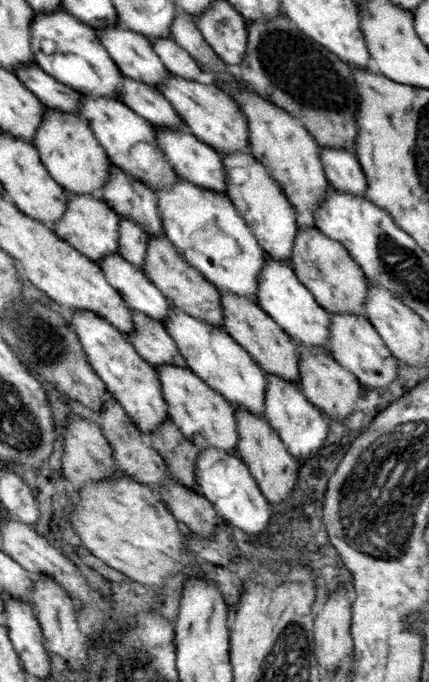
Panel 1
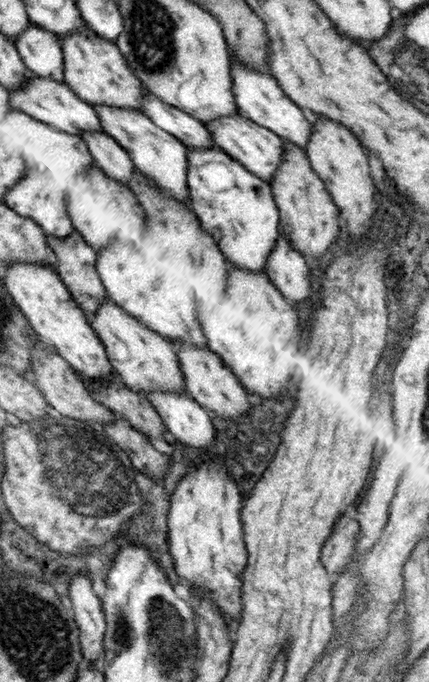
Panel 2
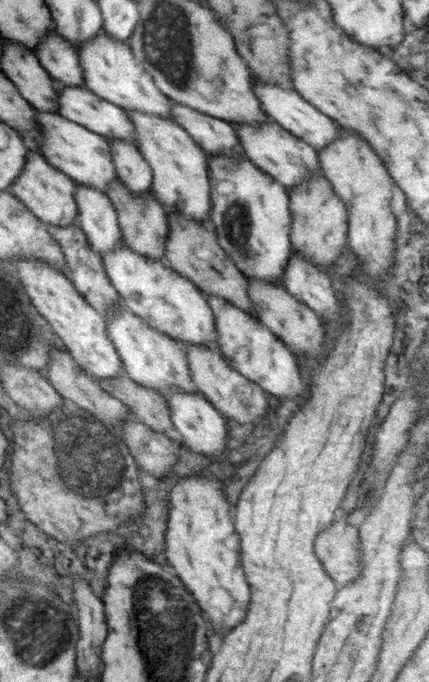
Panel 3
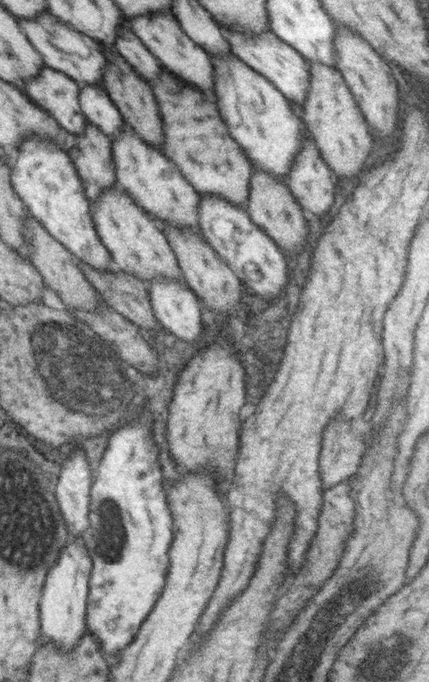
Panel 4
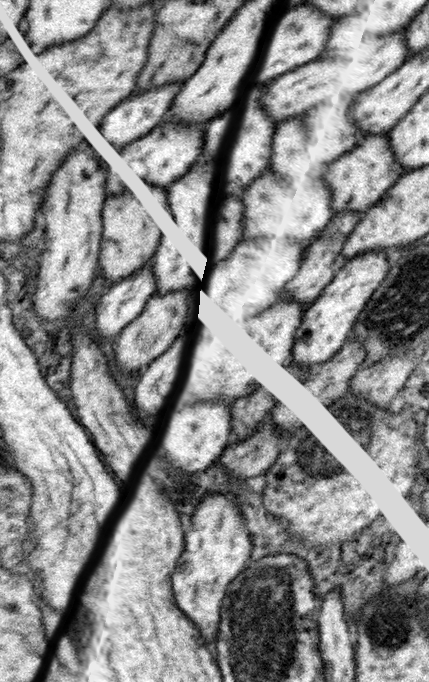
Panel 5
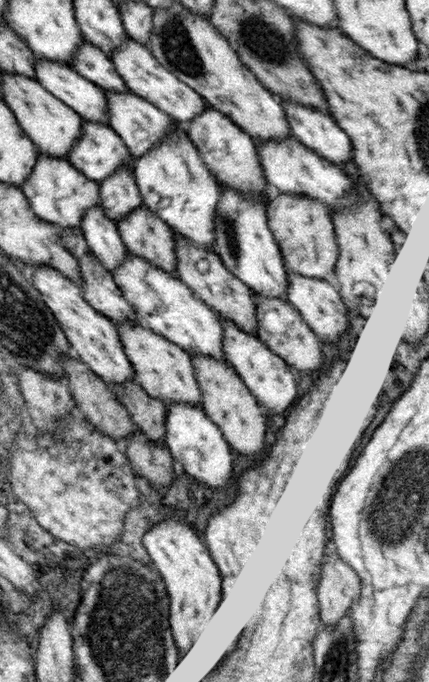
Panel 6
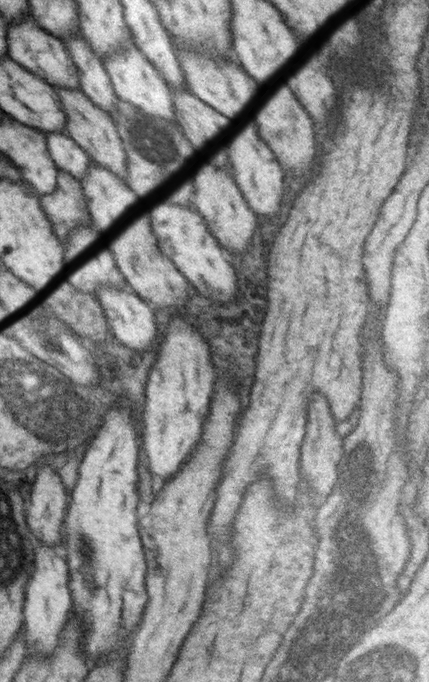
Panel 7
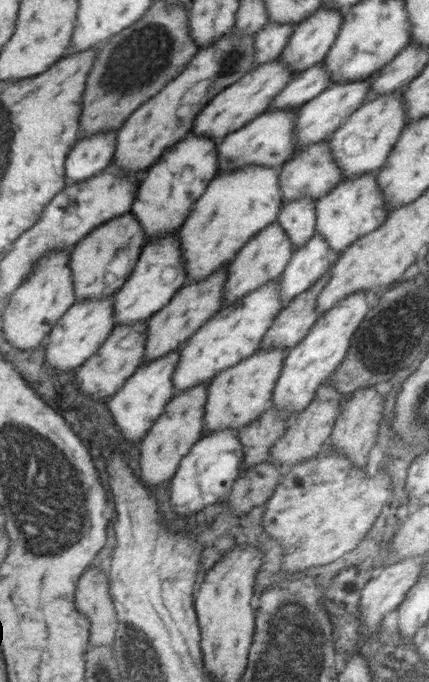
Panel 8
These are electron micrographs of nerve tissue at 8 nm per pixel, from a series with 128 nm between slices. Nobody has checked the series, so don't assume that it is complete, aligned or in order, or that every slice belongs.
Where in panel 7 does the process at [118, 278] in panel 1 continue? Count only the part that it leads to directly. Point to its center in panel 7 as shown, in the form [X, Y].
[67, 155]

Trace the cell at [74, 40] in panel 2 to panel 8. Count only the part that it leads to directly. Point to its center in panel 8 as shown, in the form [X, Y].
[240, 103]

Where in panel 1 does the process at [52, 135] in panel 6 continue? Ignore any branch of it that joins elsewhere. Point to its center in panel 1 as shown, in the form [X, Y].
[67, 145]

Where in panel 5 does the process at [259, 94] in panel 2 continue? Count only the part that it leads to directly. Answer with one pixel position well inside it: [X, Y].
[131, 120]

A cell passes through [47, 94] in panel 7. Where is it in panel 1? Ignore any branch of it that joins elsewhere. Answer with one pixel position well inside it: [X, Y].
[130, 198]

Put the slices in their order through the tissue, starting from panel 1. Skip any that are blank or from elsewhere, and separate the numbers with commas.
1, 8, 6, 5, 3, 2, 4, 7

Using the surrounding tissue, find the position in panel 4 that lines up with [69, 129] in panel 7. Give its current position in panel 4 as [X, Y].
[92, 69]

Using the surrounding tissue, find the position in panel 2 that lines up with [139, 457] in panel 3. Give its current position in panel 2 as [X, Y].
[143, 478]

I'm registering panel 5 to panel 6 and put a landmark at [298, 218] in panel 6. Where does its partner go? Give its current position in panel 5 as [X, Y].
[131, 231]

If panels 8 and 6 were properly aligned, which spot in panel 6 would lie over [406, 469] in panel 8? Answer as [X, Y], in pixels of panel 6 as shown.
[11, 463]

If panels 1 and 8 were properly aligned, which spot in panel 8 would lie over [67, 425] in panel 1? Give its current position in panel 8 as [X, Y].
[361, 425]

